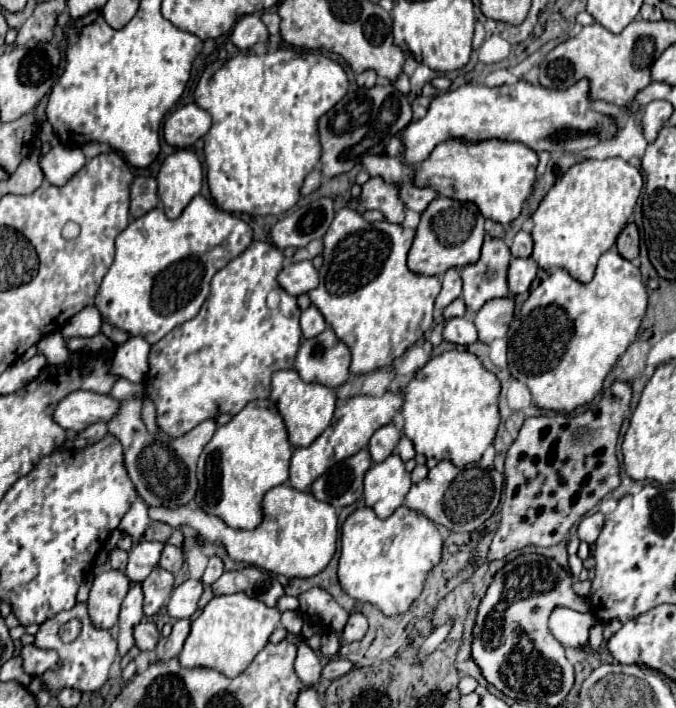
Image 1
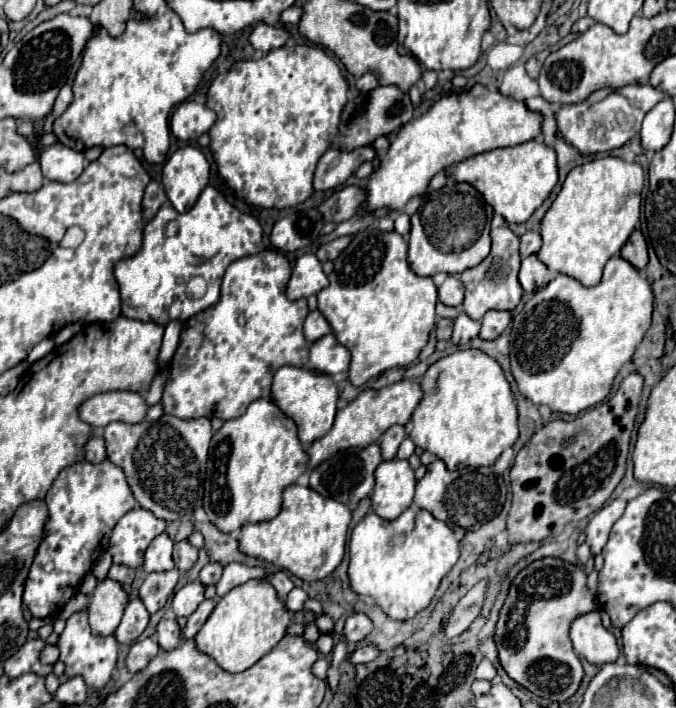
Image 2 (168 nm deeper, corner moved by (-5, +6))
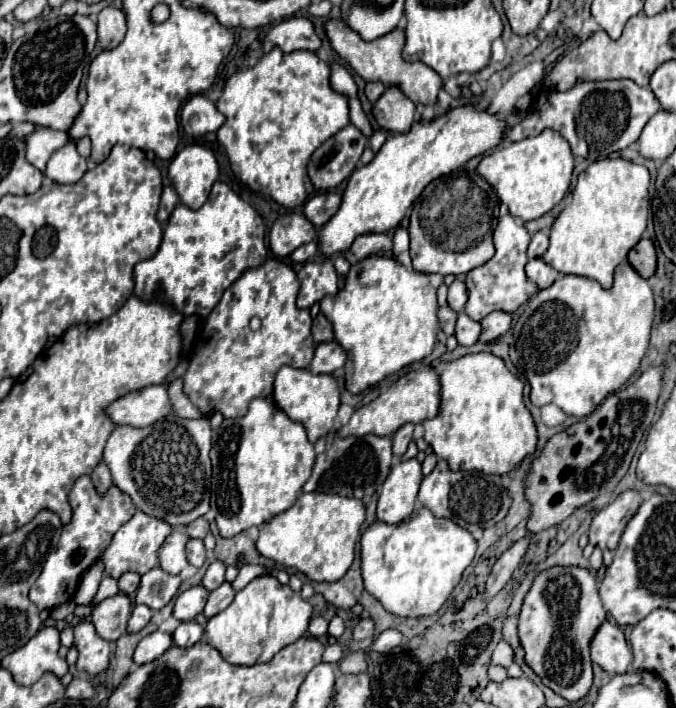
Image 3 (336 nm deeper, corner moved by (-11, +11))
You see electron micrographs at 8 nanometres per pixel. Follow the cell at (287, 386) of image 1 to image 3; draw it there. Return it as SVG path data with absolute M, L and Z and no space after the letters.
M282 366L274 380L274 402L292 420L304 424L308 432L308 440L316 442L320 436L328 434L336 424L336 414L340 406L340 390L338 390L336 378L330 374L312 374L306 368Z

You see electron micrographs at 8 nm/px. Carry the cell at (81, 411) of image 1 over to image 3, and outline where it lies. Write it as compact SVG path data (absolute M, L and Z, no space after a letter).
M146 386L136 392L128 392L114 400L106 414L114 424L128 424L134 428L144 428L156 420L172 414L172 406L166 394L166 386Z

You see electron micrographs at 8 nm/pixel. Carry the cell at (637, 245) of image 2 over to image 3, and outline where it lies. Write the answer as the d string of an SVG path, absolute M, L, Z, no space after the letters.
M642 238L632 252L628 252L628 262L632 264L632 268L642 276L642 278L650 278L656 270L656 248L652 244L652 240Z

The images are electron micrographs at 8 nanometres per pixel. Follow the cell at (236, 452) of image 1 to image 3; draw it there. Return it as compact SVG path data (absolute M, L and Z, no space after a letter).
M254 398L248 406L246 416L236 420L224 420L218 430L212 434L212 488L210 488L210 508L216 514L216 524L220 536L232 538L250 526L262 526L272 516L288 510L298 498L302 486L312 474L312 466L316 460L314 444L306 438L306 430L300 422L290 420L274 400L270 398Z

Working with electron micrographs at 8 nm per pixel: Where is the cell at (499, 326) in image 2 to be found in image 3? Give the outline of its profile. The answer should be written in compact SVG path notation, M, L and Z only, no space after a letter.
M496 310L496 312L490 312L480 324L482 324L480 342L492 342L510 330L512 316L510 316L510 312Z

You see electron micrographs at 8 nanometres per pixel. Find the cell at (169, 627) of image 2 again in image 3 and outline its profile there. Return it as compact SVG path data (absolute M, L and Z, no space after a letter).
M180 622L180 626L174 630L172 634L172 640L176 646L180 648L186 648L186 646L192 646L196 644L200 638L202 638L202 626L198 626L196 622Z

